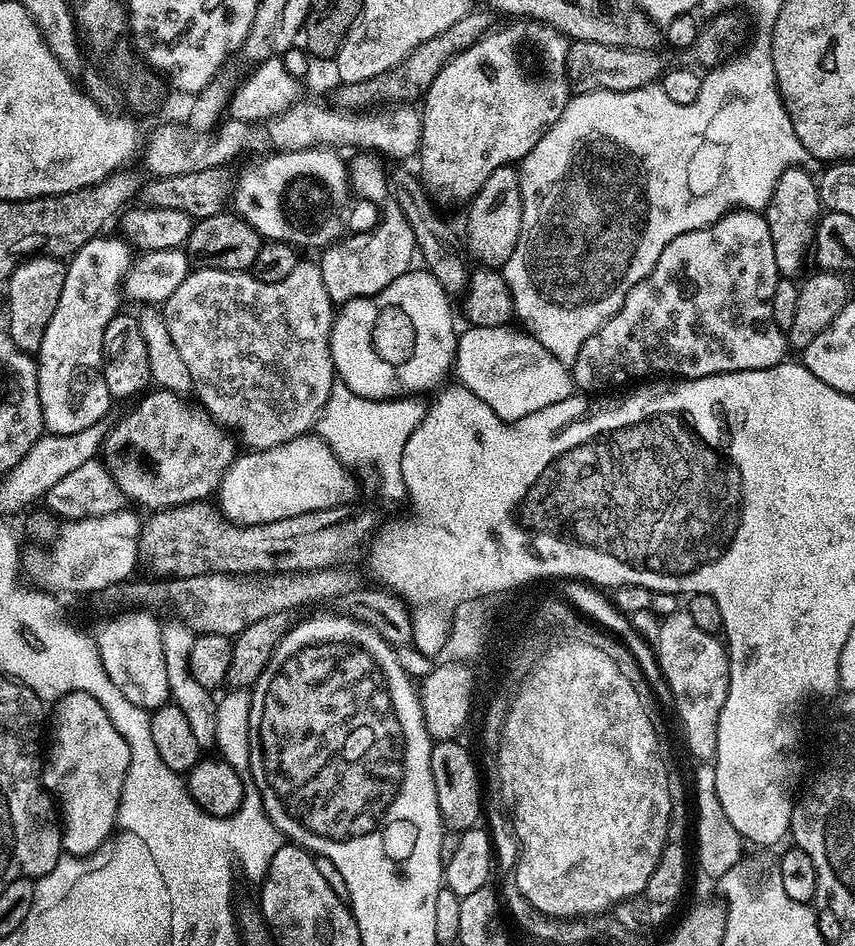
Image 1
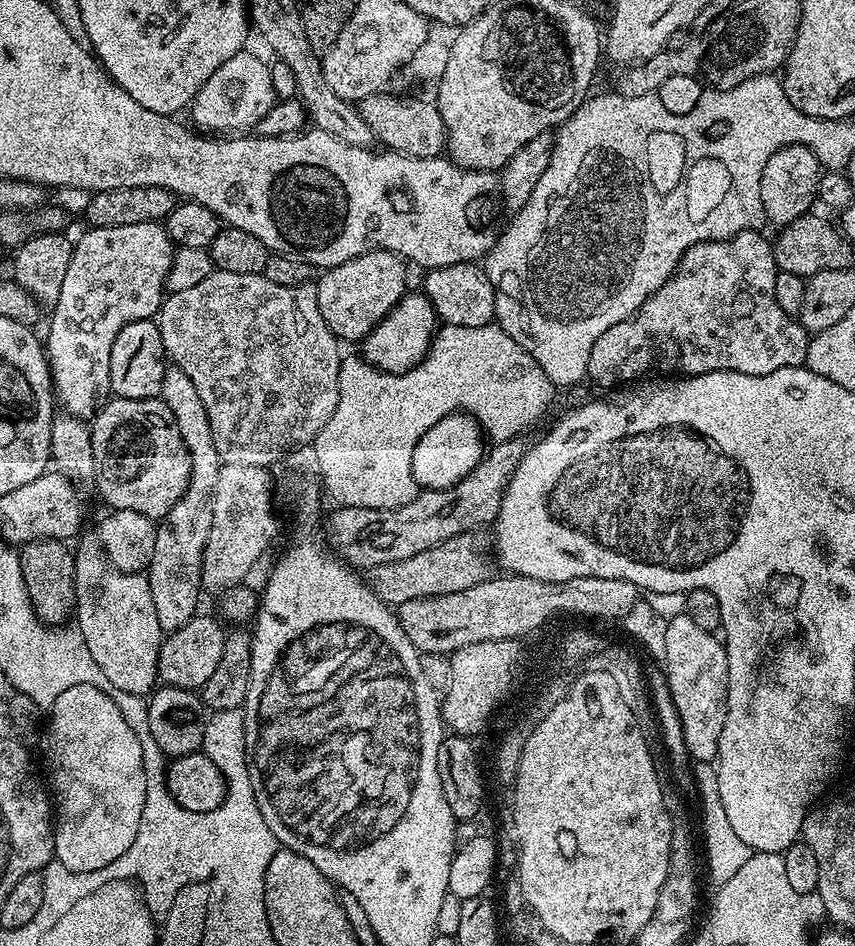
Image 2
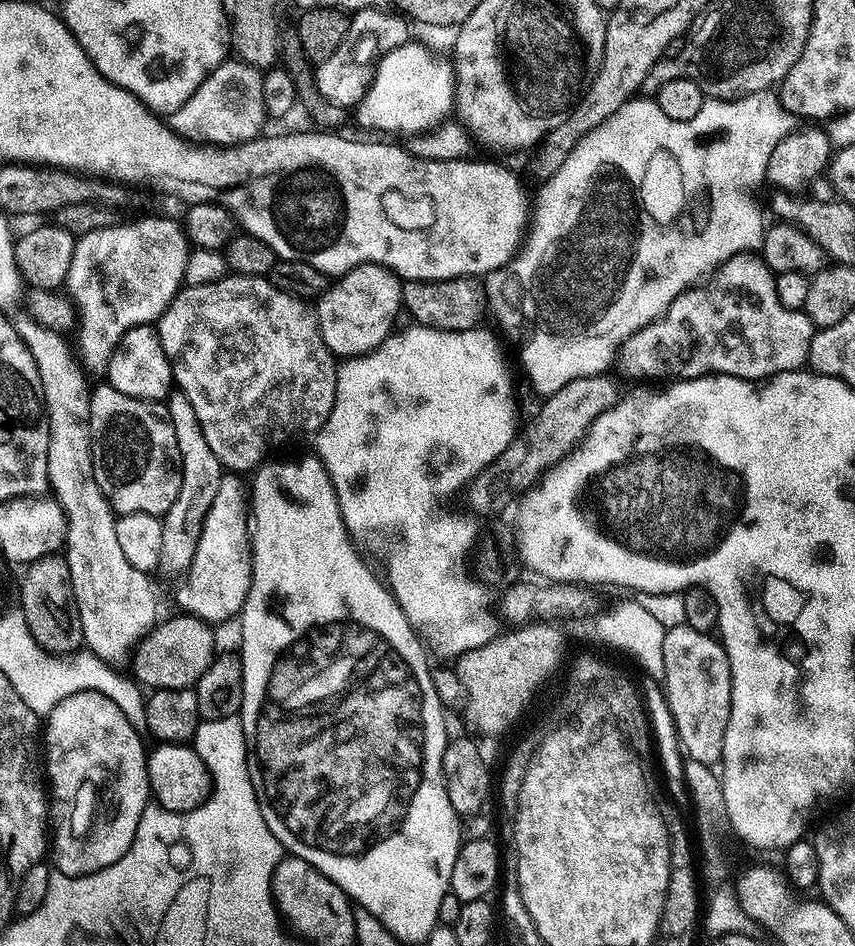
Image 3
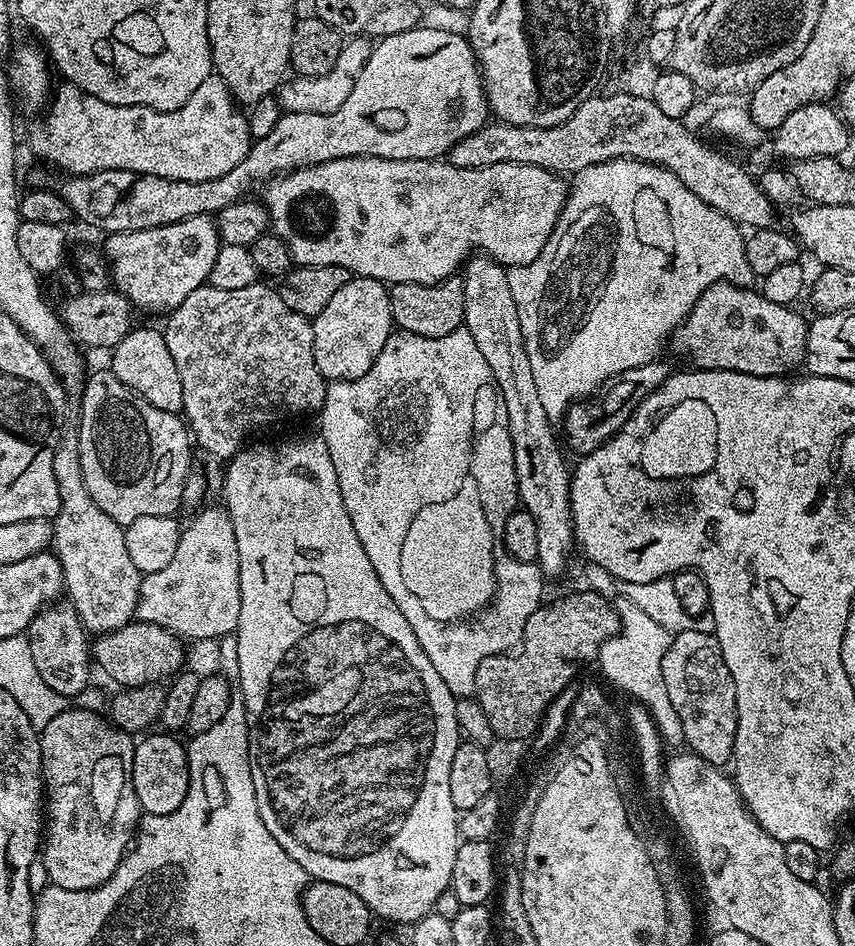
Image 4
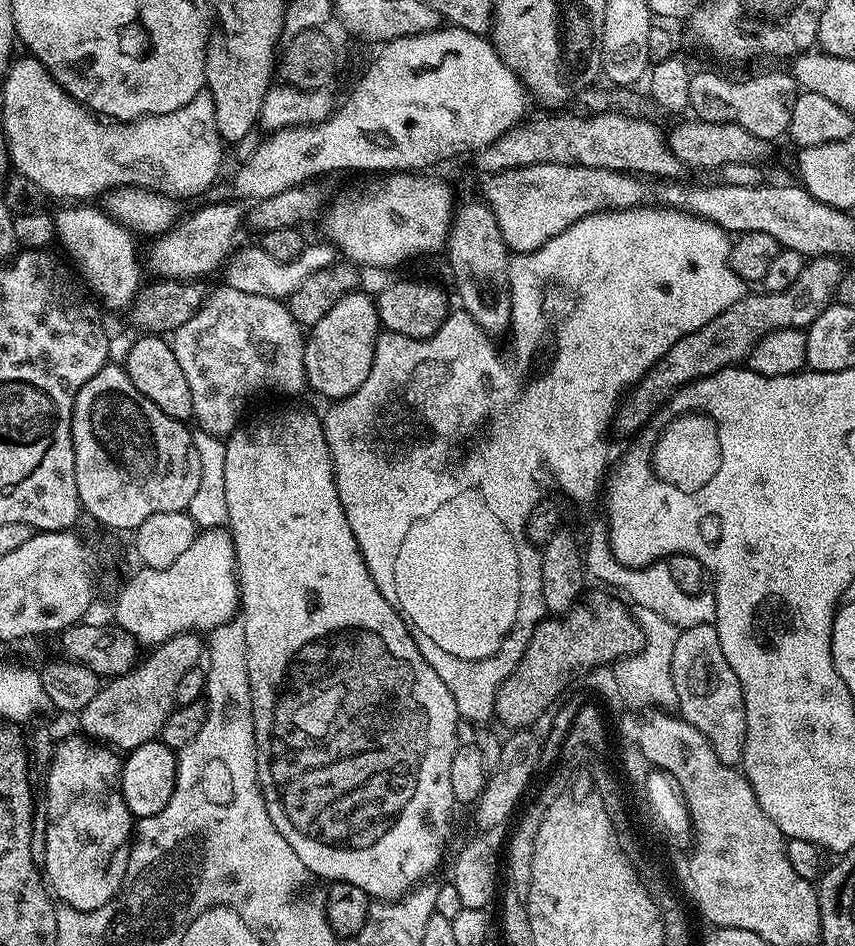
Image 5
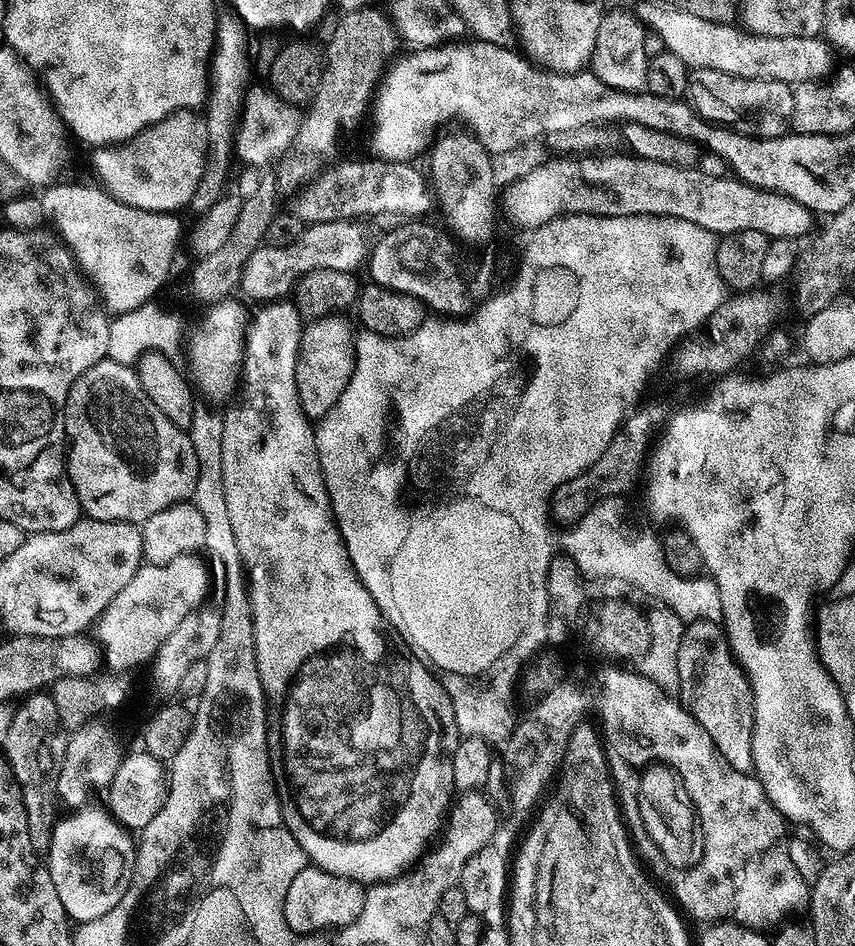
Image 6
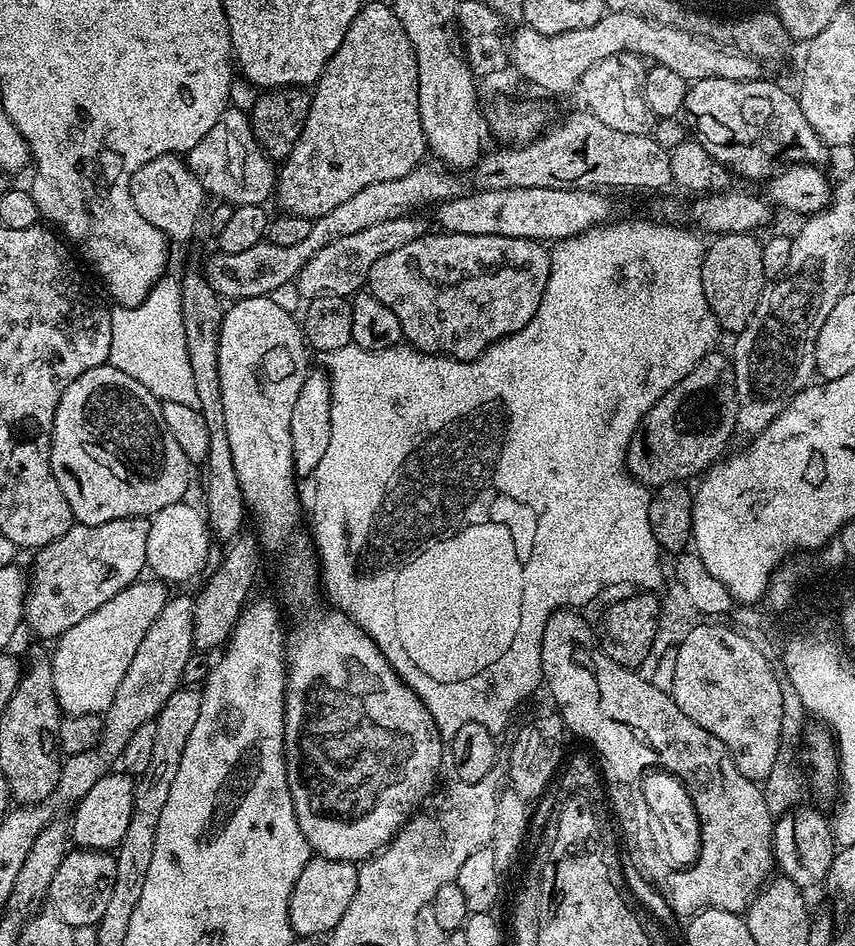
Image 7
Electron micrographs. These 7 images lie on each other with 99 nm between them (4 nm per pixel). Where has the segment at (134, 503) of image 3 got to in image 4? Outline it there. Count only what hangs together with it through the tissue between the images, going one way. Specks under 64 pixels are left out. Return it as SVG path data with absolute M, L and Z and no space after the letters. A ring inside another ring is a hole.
M110 370L96 372L93 376L91 373L85 379L84 391L78 397L78 403L80 403L80 424L78 423L80 465L82 466L82 478L86 482L86 490L90 490L90 498L94 498L94 502L98 502L98 506L102 506L102 510L106 510L106 514L110 514L110 518L114 518L114 522L118 522L121 526L127 526L130 522L134 522L134 518L176 516L182 508L180 502L182 486L186 482L189 472L193 471L194 468L194 464L192 464L192 448L194 452L194 444L190 439L190 432L186 427L185 421L177 413L158 410L158 406L150 406L150 402L146 402L138 394L131 392L122 382L118 382L118 378Z

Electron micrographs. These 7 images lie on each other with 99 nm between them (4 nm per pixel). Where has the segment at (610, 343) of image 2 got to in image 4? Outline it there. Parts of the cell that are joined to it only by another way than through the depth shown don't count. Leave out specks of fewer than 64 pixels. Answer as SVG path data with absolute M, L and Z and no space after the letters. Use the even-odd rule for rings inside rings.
M721 282L707 288L698 302L694 302L690 314L672 333L670 348L672 344L673 350L678 355L685 356L692 363L689 365L696 370L787 377L796 367L799 369L803 365L806 355L809 321L803 320L796 310L792 306L770 302L751 287Z

